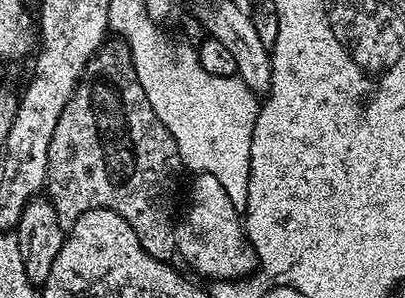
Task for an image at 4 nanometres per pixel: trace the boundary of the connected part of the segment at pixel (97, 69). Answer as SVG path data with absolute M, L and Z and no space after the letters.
M110 39L103 44L102 48L95 53L94 58L86 64L86 70L82 72L82 77L78 85L74 88L72 99L68 107L64 107L64 115L60 115L60 123L56 123L56 131L52 131L52 143L48 143L48 171L46 172L45 192L48 194L50 201L56 207L60 223L64 227L73 225L76 218L84 215L84 211L93 209L111 209L121 215L136 231L144 251L152 255L158 261L166 261L175 256L174 235L176 224L176 201L174 205L174 192L178 189L178 172L183 172L184 166L182 156L176 147L176 139L168 131L168 127L162 124L162 121L156 115L152 103L148 103L148 95L144 95L144 87L136 79L136 73L132 67L130 58L130 48L126 46L125 41L121 39Z

